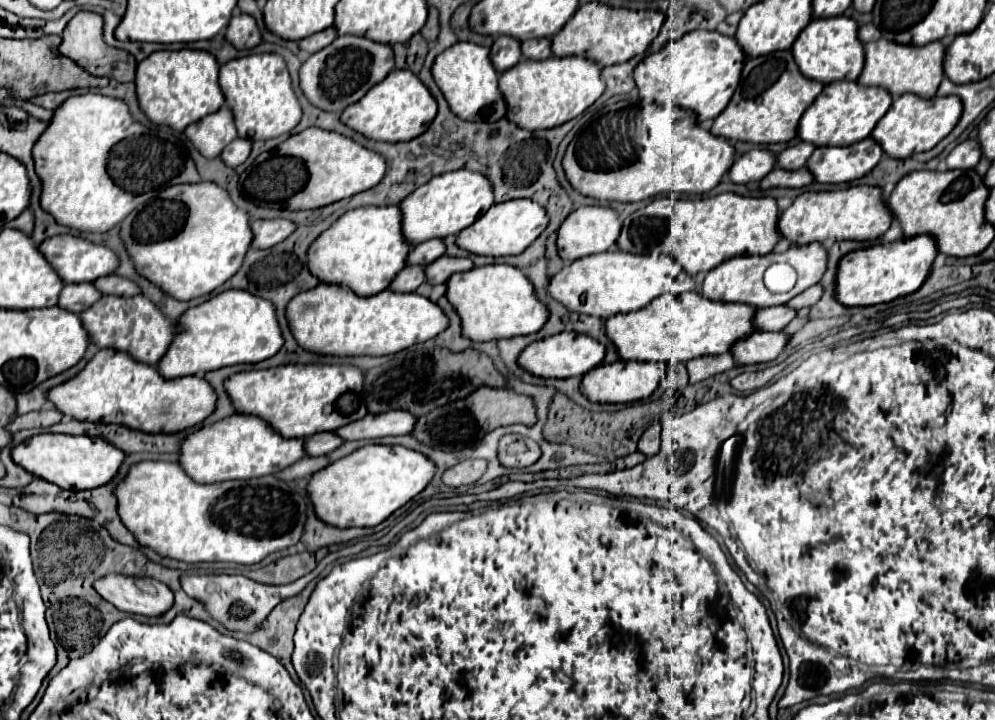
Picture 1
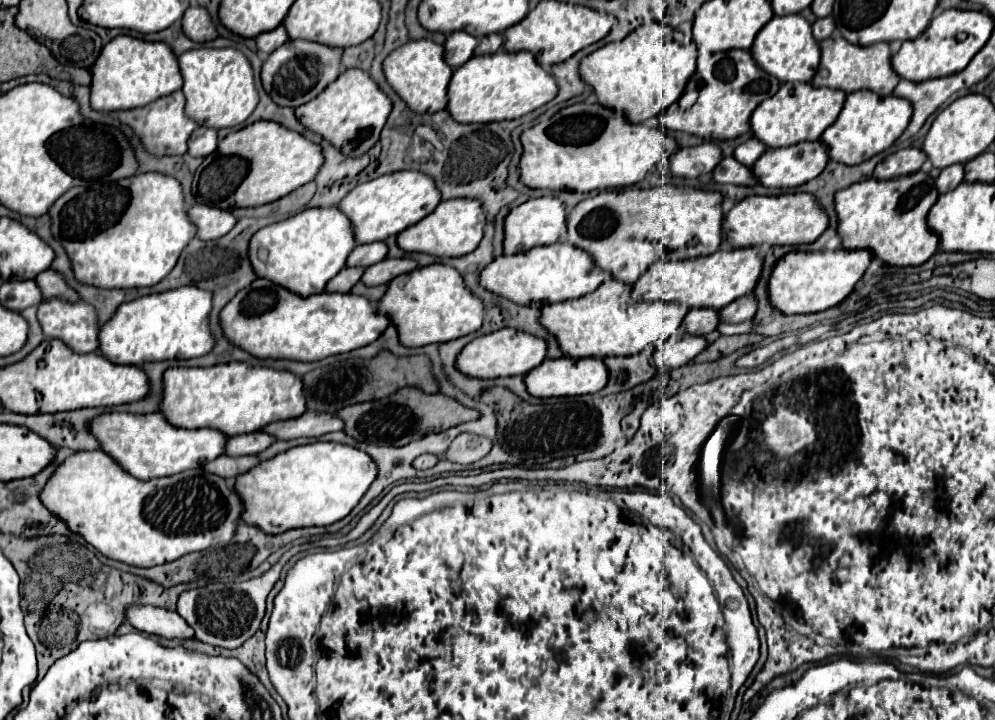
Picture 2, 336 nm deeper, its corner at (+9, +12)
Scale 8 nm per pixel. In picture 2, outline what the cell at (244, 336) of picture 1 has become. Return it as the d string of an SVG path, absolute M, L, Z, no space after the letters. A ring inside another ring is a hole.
M184 286L160 294L148 294L116 308L114 316L102 324L100 352L114 364L140 366L158 360L186 360L198 358L212 350L214 338L208 328L208 312L212 308L212 294L200 288Z

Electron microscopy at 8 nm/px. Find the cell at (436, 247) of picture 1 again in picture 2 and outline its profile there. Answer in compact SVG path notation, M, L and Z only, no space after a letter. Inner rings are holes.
M372 242L372 244L362 244L356 246L352 256L348 256L348 266L362 266L368 268L374 262L380 262L386 258L386 244L384 242Z

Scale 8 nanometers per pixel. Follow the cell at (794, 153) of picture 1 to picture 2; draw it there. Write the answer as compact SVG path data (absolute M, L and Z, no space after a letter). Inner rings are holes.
M748 138L746 142L742 142L736 150L734 150L734 158L744 164L744 166L752 166L756 156L760 156L764 152L764 144L758 144L758 140Z

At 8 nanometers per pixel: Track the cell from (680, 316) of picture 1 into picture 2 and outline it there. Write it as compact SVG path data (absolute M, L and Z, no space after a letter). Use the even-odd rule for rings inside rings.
M606 280L594 292L564 300L558 304L548 304L540 310L540 326L544 326L558 340L560 350L568 358L606 358L606 356L632 356L644 350L648 344L662 344L670 334L680 328L680 316L688 312L676 302L636 302L632 298L632 286L618 284L618 280Z

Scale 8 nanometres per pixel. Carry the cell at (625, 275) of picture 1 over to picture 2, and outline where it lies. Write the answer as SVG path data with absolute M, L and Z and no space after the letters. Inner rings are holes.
M550 244L514 256L496 256L488 264L488 268L480 272L478 282L482 288L504 296L516 304L542 308L546 304L564 302L594 292L594 288L598 288L606 278L608 274L598 268L594 260L580 248L574 248L570 244Z

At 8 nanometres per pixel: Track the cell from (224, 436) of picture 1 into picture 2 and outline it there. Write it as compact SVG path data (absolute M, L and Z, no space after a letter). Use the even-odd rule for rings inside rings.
M106 412L90 420L90 434L100 442L100 450L114 458L120 468L134 478L150 480L160 476L172 476L190 468L200 468L208 460L224 454L226 436L218 430L200 428L184 430L168 424L158 412L154 414L120 414Z

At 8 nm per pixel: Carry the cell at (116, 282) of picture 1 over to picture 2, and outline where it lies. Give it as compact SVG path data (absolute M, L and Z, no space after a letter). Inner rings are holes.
M46 270L40 276L36 276L34 282L42 290L44 300L50 300L50 298L60 298L60 300L66 300L66 302L76 302L78 300L76 292L72 292L72 288L68 288L64 284L64 278L58 272Z

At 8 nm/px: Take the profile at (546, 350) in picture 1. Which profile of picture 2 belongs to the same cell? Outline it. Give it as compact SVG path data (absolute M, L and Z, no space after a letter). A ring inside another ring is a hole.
M502 328L492 334L474 338L462 348L456 358L456 368L472 378L500 378L500 376L524 376L536 368L546 358L546 342L528 336L526 332L516 332L512 328Z

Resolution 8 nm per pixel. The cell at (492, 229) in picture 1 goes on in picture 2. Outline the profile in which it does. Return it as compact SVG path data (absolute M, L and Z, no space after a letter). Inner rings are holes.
M456 198L440 202L432 214L420 220L420 224L414 224L412 228L408 228L408 232L400 232L400 236L396 236L396 244L404 252L422 252L430 256L464 256L470 254L480 244L480 238L484 234L482 230L484 230L482 204L468 198Z

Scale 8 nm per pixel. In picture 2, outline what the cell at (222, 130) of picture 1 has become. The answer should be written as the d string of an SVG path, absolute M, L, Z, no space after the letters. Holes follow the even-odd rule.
M180 90L172 92L172 96L164 96L164 98L158 98L156 102L150 102L142 108L132 108L132 110L122 110L122 112L112 112L116 114L116 118L130 126L138 140L142 142L142 146L154 154L154 156L174 156L174 154L184 154L188 150L186 142L188 142L188 136L192 134L194 128L198 128L196 122L192 122L186 114L184 114L184 94Z

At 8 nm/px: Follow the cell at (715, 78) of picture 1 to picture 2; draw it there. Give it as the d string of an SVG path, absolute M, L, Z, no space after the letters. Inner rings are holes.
M660 22L638 26L624 40L606 44L584 56L578 72L592 88L598 102L606 108L622 112L628 122L638 124L658 116L666 106L674 104L696 70L696 44L678 30L670 30Z

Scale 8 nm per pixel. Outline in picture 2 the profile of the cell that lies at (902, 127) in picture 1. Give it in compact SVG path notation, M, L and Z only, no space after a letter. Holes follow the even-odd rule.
M856 90L846 94L846 102L840 116L828 130L824 130L820 142L826 146L830 160L846 166L854 166L890 148L894 140L908 126L910 116L912 116L912 106L904 102L904 98L896 98L896 96L884 98L868 90Z

